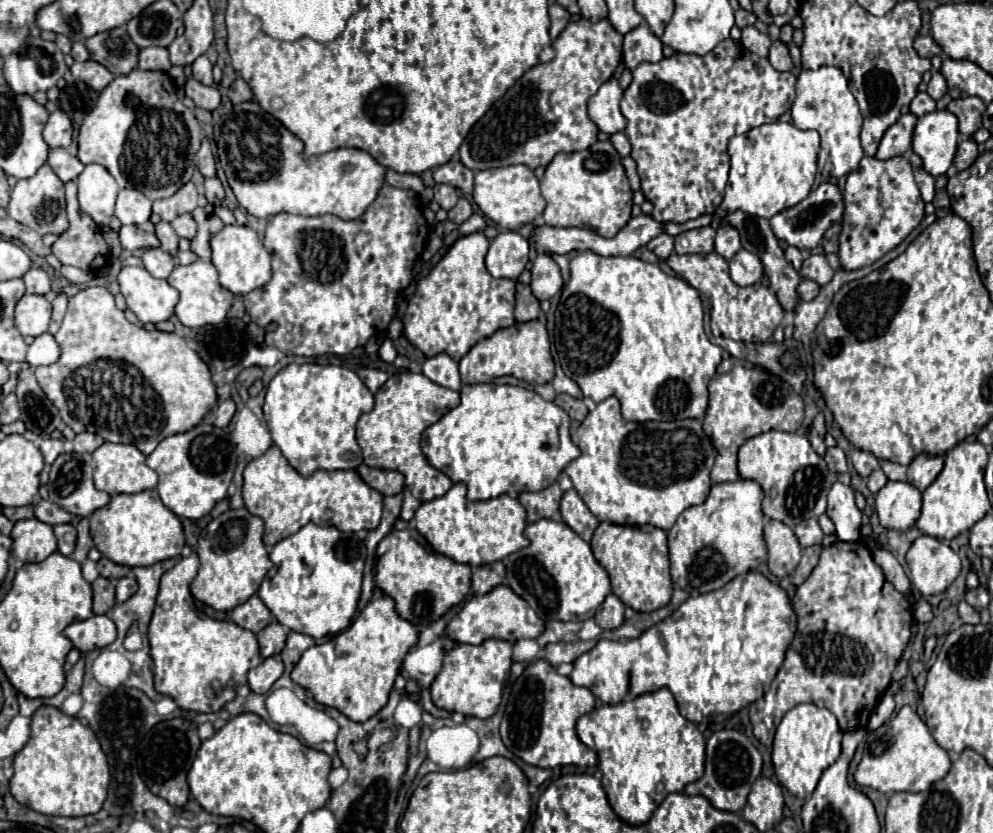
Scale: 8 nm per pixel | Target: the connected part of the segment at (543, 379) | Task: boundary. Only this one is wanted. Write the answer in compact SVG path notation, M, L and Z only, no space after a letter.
M535 319L527 323L515 323L507 329L499 329L491 337L485 337L483 341L471 347L471 351L459 361L459 373L461 381L467 385L491 383L493 379L505 375L517 377L533 385L551 383L555 377L555 365L549 351L549 335L545 325L539 319Z

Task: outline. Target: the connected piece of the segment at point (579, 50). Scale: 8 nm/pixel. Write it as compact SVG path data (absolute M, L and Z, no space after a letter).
M583 17L571 21L557 41L553 43L555 59L549 63L539 63L531 67L517 83L499 99L495 105L477 121L477 125L465 137L459 155L465 167L473 171L491 169L491 167L505 167L523 163L531 169L543 165L547 167L557 153L575 153L589 149L597 141L597 125L587 115L587 101L599 91L599 87L611 79L617 65L623 59L623 35L615 31L609 19L591 23Z

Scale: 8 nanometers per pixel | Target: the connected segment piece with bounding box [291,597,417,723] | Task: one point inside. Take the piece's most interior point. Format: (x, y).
(353, 672)

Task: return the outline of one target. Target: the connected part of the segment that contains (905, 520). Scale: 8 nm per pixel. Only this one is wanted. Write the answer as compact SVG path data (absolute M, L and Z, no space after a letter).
M887 481L875 497L875 509L885 529L905 533L921 515L921 493L907 481Z

